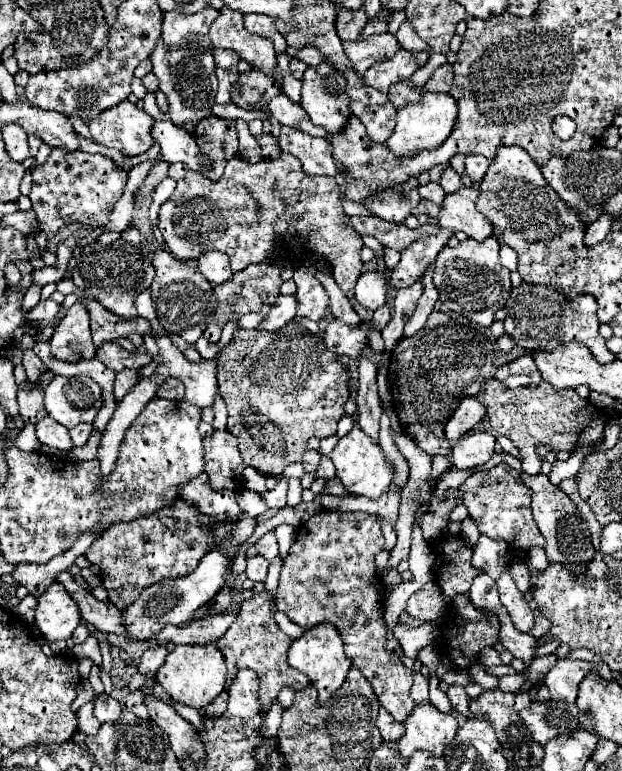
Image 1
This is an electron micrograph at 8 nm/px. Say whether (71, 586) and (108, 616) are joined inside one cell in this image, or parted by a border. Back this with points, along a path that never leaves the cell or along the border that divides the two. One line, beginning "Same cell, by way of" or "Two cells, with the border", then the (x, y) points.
Same cell, by way of (80, 591), (89, 616)

